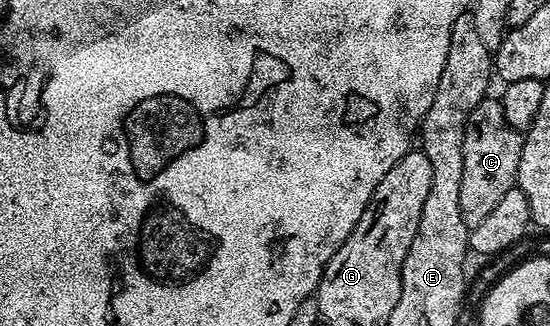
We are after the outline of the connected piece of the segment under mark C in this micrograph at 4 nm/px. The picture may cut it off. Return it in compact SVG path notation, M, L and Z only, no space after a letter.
M488 96L473 108L463 126L463 167L461 168L461 220L470 228L481 224L505 192L516 189L523 134L505 120L502 101Z

